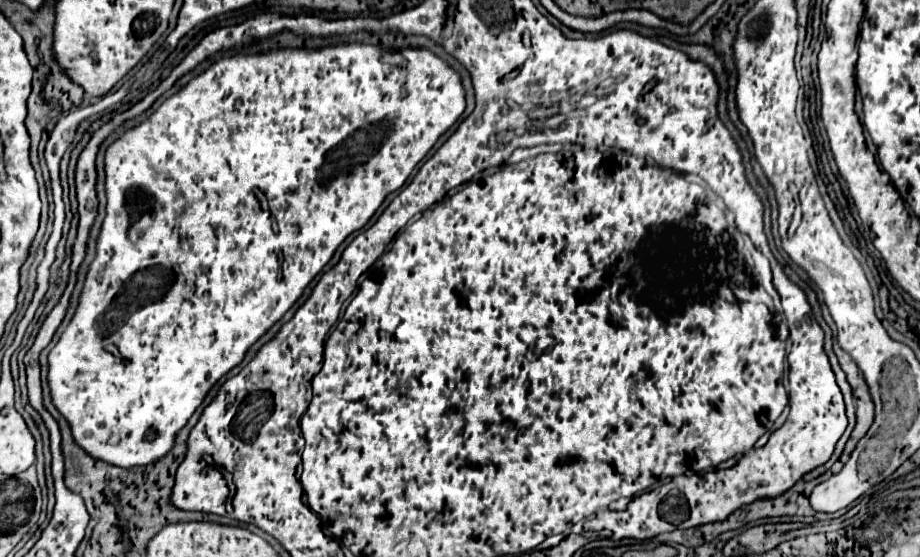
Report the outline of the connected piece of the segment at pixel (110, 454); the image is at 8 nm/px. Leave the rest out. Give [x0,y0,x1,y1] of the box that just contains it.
[48,43,466,469]

